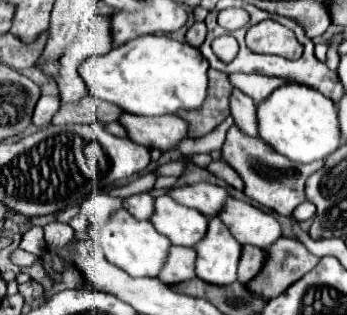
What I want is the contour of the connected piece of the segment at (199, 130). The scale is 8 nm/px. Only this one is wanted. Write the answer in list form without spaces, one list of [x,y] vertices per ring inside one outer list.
[[[208,69],[208,95],[202,107],[192,111],[178,111],[178,117],[182,117],[188,123],[188,137],[202,137],[210,133],[230,115],[230,89],[232,85],[226,73]]]

